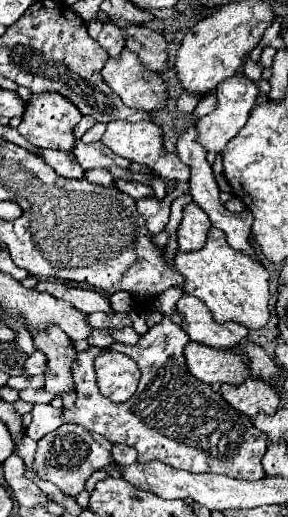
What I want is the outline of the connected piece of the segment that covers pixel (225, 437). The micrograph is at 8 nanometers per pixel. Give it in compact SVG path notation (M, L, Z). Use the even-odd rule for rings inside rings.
M168 314L154 324L136 348L126 348L122 344L112 344L108 348L90 346L86 352L78 352L78 364L74 364L76 382L76 404L70 410L57 410L50 404L34 404L32 424L26 434L30 438L42 438L53 432L64 422L80 424L90 432L106 436L112 444L128 444L136 448L138 462L148 464L160 460L176 470L188 472L212 472L232 478L258 480L264 478L262 456L266 454L266 436L256 432L248 416L238 414L234 408L226 406L220 394L214 394L210 386L198 384L186 372L184 346L190 342L188 334L170 320ZM104 350L126 352L140 368L142 378L134 396L126 402L112 402L104 398L98 390L94 376L94 360Z

